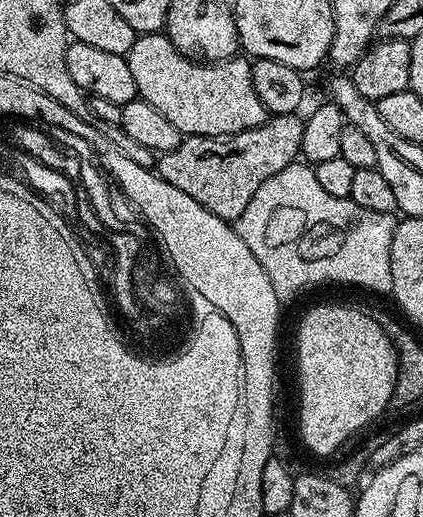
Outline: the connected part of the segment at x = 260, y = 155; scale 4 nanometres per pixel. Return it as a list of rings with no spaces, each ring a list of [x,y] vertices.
[[[269,115],[263,124],[233,136],[184,136],[174,150],[159,157],[158,174],[182,194],[190,194],[198,206],[206,206],[210,214],[234,222],[250,206],[250,198],[266,178],[274,178],[278,170],[297,163],[303,129],[299,115]]]

